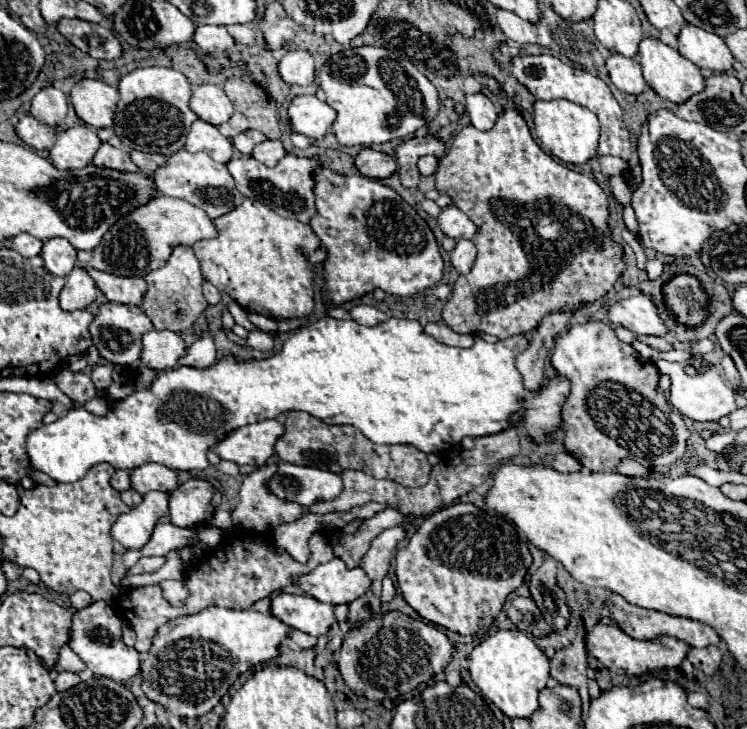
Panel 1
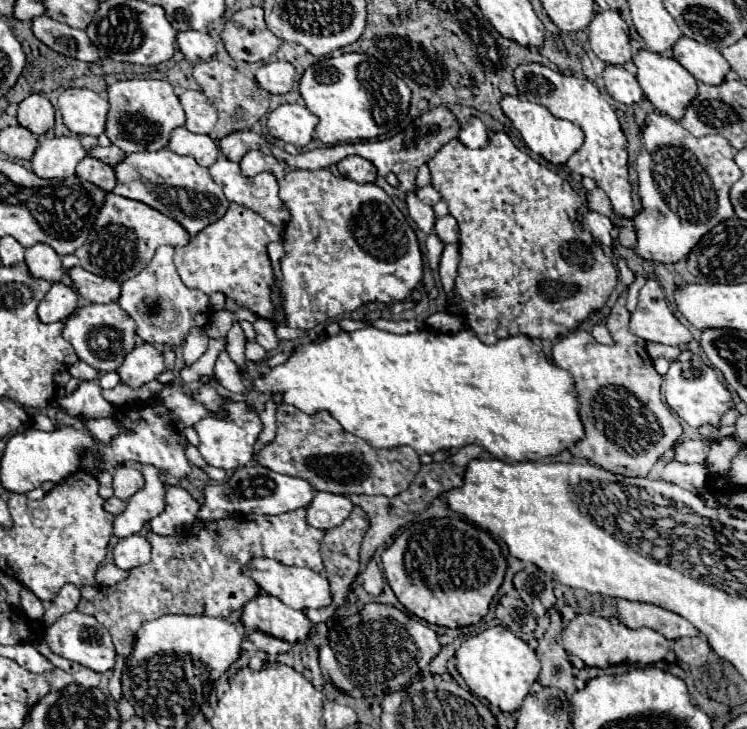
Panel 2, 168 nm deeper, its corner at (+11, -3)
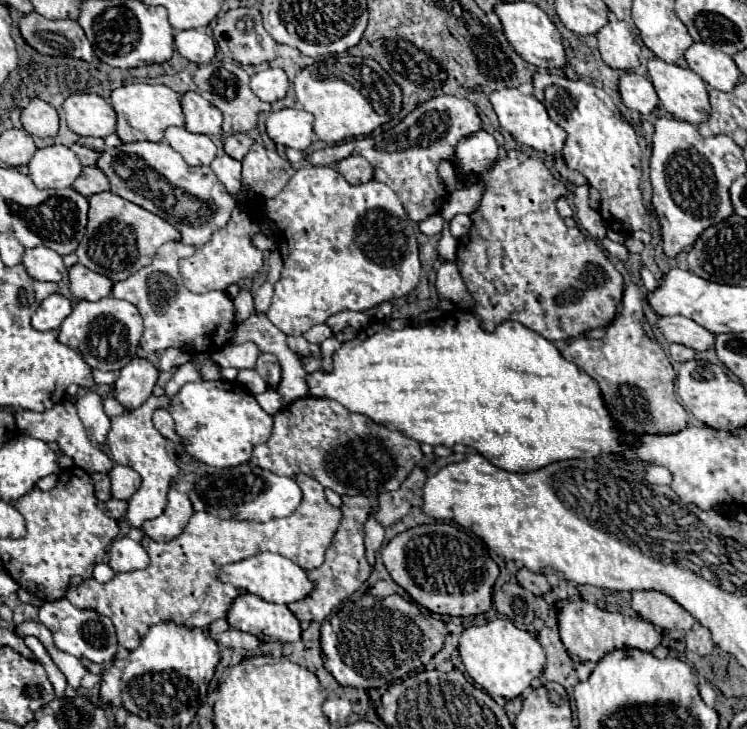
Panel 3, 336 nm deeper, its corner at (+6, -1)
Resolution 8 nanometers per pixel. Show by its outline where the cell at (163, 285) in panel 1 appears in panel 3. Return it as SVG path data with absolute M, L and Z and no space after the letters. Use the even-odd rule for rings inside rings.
M168 242L158 248L152 264L144 266L130 278L116 282L112 296L134 304L144 320L144 334L140 338L140 348L148 352L162 352L170 346L184 352L208 352L218 336L218 348L224 348L236 330L236 308L232 298L222 292L194 294L184 288L178 270L178 260L194 254L194 246L182 242Z

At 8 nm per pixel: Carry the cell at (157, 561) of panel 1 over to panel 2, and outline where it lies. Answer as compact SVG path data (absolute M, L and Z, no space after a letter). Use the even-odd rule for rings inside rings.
M105 564L105 566L101 566L101 568L97 570L97 576L95 576L95 578L97 578L97 584L99 584L99 586L113 586L113 584L125 580L127 574L129 574L127 570L117 568L115 564Z

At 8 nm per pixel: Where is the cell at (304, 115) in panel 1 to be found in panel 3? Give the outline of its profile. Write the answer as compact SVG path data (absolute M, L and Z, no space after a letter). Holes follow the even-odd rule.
M282 108L266 120L266 134L274 144L306 152L312 144L314 116L302 108Z

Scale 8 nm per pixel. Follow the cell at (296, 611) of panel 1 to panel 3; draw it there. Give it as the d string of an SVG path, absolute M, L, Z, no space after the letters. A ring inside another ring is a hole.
M242 592L230 604L226 620L236 630L278 642L296 642L302 634L300 622L286 606L266 602L248 592Z

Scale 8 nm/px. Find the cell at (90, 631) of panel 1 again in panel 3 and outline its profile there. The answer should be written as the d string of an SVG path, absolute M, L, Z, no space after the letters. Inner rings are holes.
M60 598L54 602L42 602L42 606L38 608L38 620L52 632L54 644L62 652L68 652L76 658L88 658L100 664L112 662L116 656L116 648L118 648L116 630L110 618L98 614L96 610L80 610L72 606L66 598Z

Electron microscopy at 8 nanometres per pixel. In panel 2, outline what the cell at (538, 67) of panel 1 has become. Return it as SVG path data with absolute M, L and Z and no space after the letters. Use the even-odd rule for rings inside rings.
M521 64L515 68L515 86L521 96L525 96L529 102L537 102L545 106L553 116L571 120L585 132L583 146L567 160L567 166L571 172L577 172L581 176L591 176L599 188L607 192L611 198L611 204L615 212L633 218L635 208L631 202L631 184L627 176L627 140L621 132L619 120L615 116L615 110L609 106L609 102L601 96L597 86L587 78L567 76L561 72L555 72L543 64Z

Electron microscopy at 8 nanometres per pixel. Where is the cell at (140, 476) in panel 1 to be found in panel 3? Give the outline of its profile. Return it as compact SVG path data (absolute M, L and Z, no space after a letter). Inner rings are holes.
M114 464L112 470L108 472L110 480L112 480L112 486L110 486L110 492L114 498L118 500L130 500L132 494L140 488L140 476L128 468L128 466L122 466L122 464Z

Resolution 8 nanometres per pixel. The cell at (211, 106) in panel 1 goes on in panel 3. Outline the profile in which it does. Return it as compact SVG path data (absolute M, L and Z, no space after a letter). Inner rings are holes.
M186 92L184 96L180 96L180 104L186 118L184 128L188 132L206 136L222 134L222 112L210 102L206 102L198 92Z

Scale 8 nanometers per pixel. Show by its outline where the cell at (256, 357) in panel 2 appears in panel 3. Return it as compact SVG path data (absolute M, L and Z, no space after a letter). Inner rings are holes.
M260 354L258 356L258 364L256 364L256 372L262 376L262 380L270 386L276 388L282 380L282 368L278 358L274 358L272 354Z

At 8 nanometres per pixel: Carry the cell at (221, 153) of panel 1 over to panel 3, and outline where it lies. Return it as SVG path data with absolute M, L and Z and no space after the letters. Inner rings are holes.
M168 128L162 140L166 140L190 166L210 164L216 158L216 146L204 134L192 134L186 128Z

